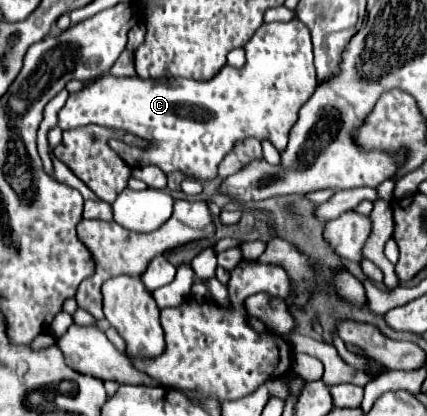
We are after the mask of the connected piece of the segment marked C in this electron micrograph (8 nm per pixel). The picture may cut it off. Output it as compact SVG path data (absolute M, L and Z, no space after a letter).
M296 17L290 19L288 23L264 23L256 35L248 41L248 45L244 47L246 49L246 65L240 67L240 69L232 69L230 65L222 67L218 75L214 75L210 81L194 81L194 79L140 79L140 77L114 77L114 75L104 75L100 79L96 79L94 83L90 83L90 87L84 87L82 91L78 93L70 93L66 105L58 111L58 127L60 129L72 129L72 127L84 127L84 125L102 125L102 127L108 127L108 129L122 129L126 133L132 133L134 137L140 137L149 142L149 147L138 151L128 151L128 145L123 142L111 139L109 140L110 147L120 155L120 159L130 165L130 167L140 167L140 165L156 165L160 167L164 173L172 173L172 171L182 171L186 177L192 177L192 179L198 179L198 181L204 181L204 179L216 179L216 167L220 165L220 161L232 151L232 147L238 143L238 141L244 141L244 139L258 139L258 141L270 141L280 153L286 149L286 143L288 143L288 133L292 129L292 125L296 123L298 119L298 109L306 103L306 99L310 99L310 95L314 93L318 81L316 81L316 71L314 71L314 55L312 55L312 41L310 41L310 31L306 29L306 25L302 25Z

